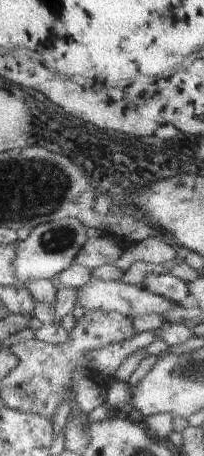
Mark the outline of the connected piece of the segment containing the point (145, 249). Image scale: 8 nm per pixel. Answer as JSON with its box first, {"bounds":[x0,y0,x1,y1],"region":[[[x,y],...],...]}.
{"bounds":[113,237,176,272],"region":[[[150,237],[131,245],[129,249],[123,251],[113,265],[125,272],[138,260],[153,265],[161,265],[174,259],[176,259],[176,251],[173,247],[162,240],[159,241],[159,239]]]}

